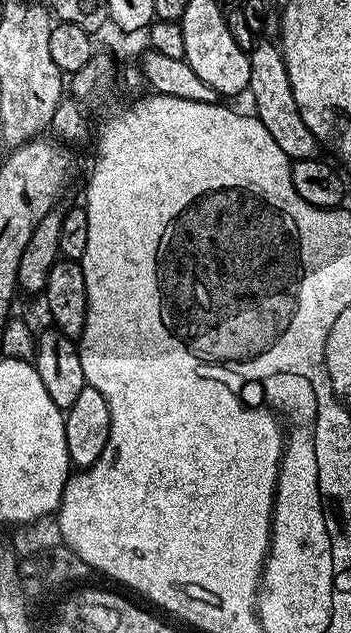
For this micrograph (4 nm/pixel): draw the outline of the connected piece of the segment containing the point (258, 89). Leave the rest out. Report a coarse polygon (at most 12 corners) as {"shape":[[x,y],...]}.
{"shape":[[272,41],[250,47],[248,91],[254,114],[290,161],[314,159],[290,89],[284,56]]}

